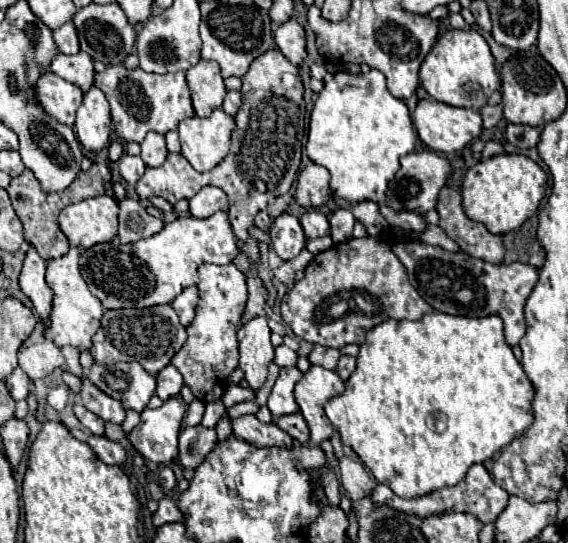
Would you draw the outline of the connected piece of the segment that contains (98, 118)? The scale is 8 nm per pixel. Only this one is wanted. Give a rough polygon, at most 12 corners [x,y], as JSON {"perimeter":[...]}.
{"perimeter":[[92,86],[78,108],[76,136],[90,152],[110,142],[104,92]]}

